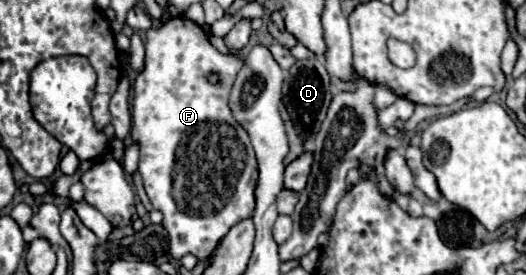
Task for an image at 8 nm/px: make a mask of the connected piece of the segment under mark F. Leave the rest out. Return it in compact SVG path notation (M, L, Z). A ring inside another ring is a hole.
M172 17L168 19L160 29L148 29L146 33L146 57L144 57L144 69L136 75L134 81L134 105L132 105L132 139L140 143L140 163L138 163L138 171L142 173L144 179L144 189L154 205L154 209L162 211L164 221L162 225L168 229L170 235L170 253L174 259L180 259L188 253L192 253L198 259L208 259L210 253L216 249L218 241L228 233L228 229L232 225L236 225L238 221L246 219L252 215L252 207L256 205L254 199L254 187L256 187L256 155L252 151L252 143L248 139L248 133L244 131L244 127L240 127L240 123L236 123L236 119L232 119L230 107L228 107L228 95L230 89L234 85L234 79L242 67L242 59L236 53L220 53L218 49L212 47L212 43L208 41L208 35L204 33L204 29L200 25L196 25L194 21L186 19L186 17ZM216 73L218 81L210 83L208 75Z

